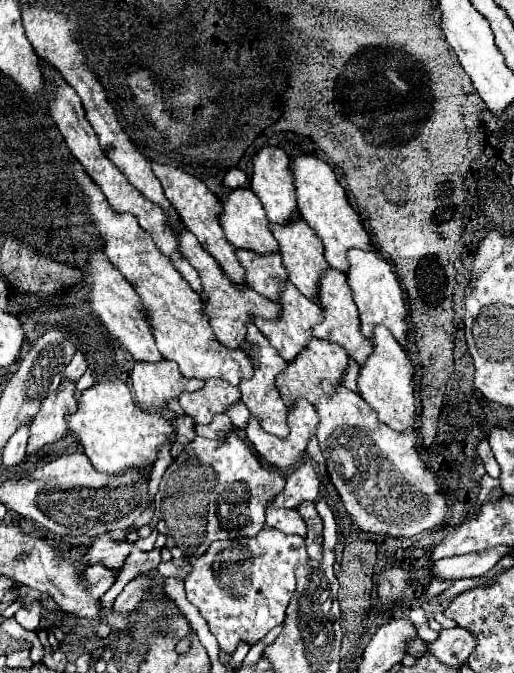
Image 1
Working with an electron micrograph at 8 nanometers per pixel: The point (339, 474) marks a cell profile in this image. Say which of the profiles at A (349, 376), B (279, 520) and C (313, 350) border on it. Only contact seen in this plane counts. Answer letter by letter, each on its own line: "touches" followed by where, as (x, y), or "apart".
A: touches (348, 388)
B: apart
C: touches (319, 387)

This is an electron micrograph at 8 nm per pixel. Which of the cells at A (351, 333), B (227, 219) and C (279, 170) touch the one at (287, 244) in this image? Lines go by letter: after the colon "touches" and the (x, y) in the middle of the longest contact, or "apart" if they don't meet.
A: touches (317, 281)
B: touches (273, 237)
C: touches (284, 222)

